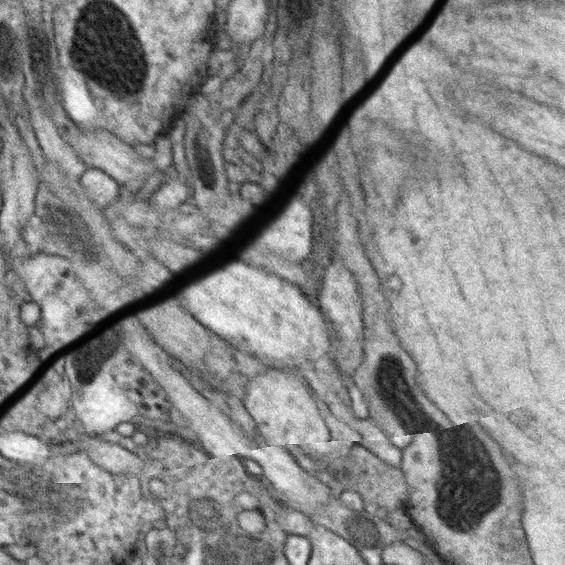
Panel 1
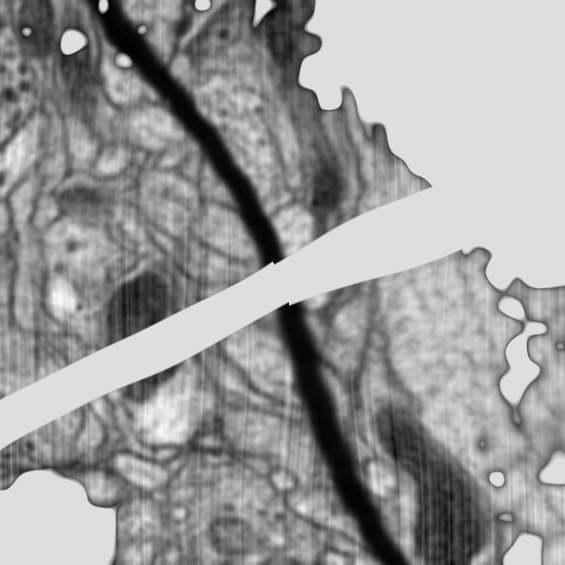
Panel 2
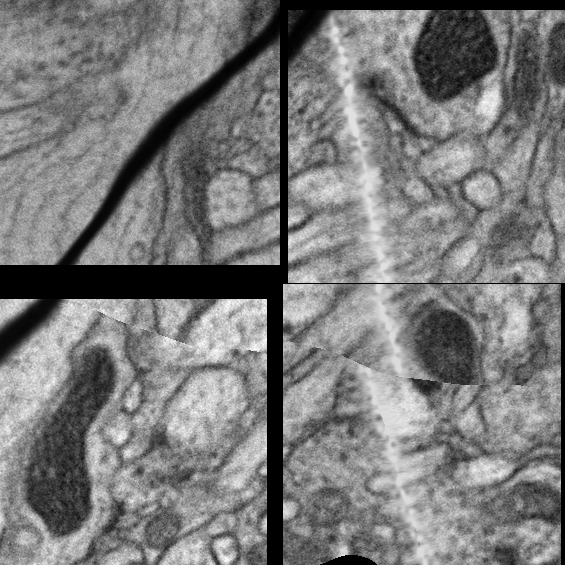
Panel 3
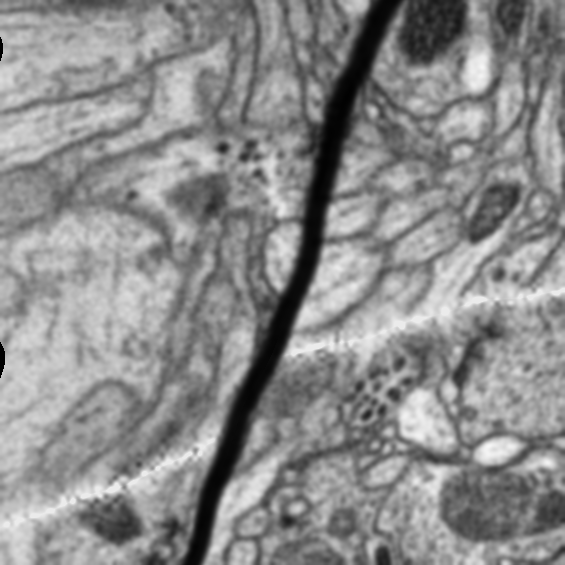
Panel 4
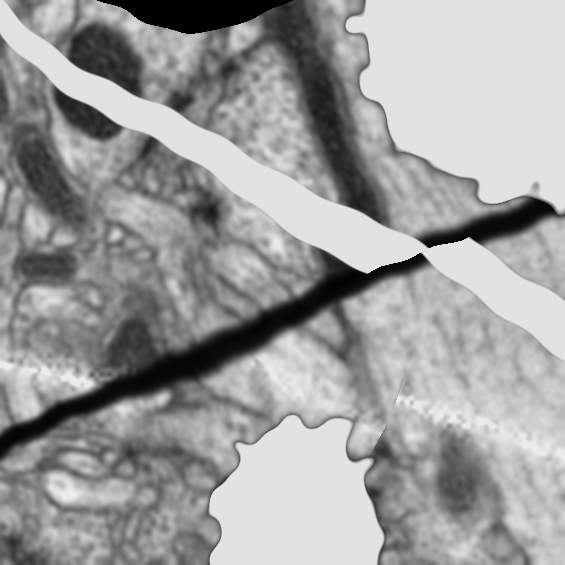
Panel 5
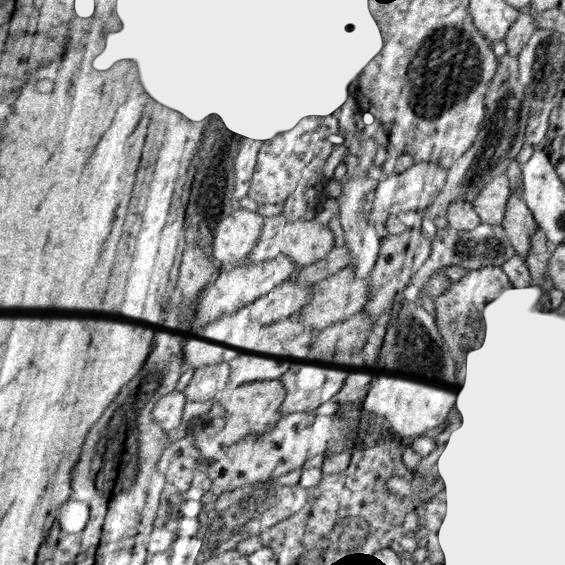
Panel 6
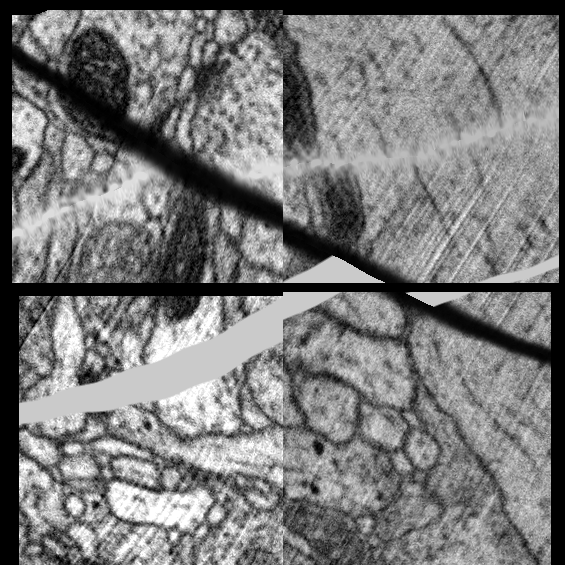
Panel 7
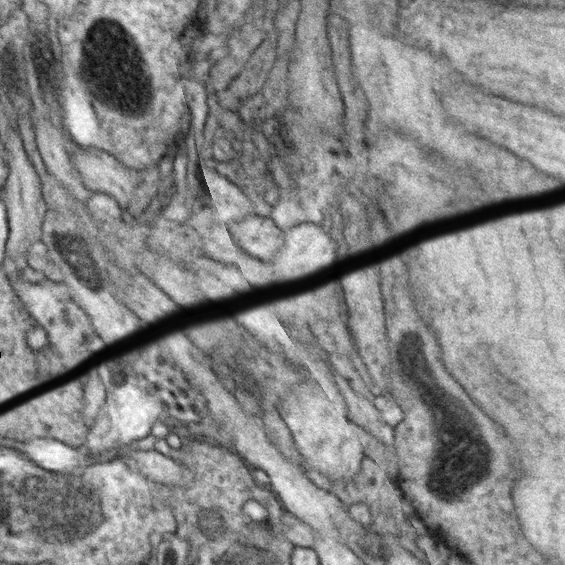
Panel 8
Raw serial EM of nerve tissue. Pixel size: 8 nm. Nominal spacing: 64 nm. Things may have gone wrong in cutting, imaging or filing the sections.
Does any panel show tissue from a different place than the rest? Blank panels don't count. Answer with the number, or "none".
none

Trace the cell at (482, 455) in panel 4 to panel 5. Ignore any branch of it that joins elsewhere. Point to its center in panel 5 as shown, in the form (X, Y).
(64, 489)

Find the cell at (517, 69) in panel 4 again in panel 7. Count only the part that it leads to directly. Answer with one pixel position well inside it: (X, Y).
(76, 158)

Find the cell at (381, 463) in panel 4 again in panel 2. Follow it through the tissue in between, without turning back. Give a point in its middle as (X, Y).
(147, 475)

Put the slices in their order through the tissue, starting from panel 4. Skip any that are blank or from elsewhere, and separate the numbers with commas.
4, 8, 1, 3, 2, 6, 5, 7

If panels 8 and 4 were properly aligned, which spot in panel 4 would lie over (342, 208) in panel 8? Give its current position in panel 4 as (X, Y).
(251, 205)

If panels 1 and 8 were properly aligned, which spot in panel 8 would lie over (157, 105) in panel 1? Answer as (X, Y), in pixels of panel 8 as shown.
(163, 129)

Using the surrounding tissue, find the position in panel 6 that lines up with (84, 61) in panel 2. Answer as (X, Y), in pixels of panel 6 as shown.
(500, 104)

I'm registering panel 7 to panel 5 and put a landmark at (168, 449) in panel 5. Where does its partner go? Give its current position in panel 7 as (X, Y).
(234, 471)

